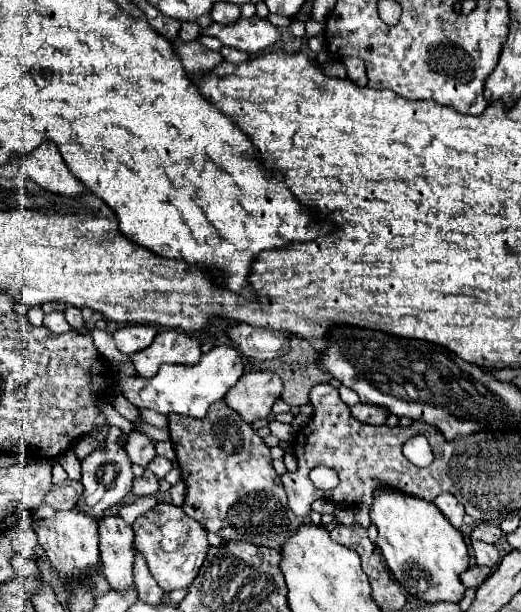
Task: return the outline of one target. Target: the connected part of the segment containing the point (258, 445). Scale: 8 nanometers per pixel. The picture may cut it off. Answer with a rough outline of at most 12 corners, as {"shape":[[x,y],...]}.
{"shape":[[224,400],[170,414],[182,510],[280,550],[290,514],[270,448]]}

